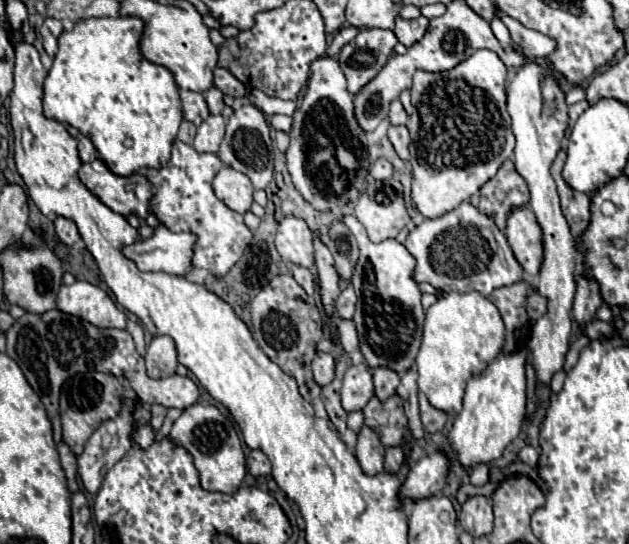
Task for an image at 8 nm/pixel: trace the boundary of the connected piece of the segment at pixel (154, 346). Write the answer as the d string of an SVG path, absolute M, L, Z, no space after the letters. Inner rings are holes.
M157 336L147 346L147 374L151 378L169 378L177 368L177 350L169 336Z

